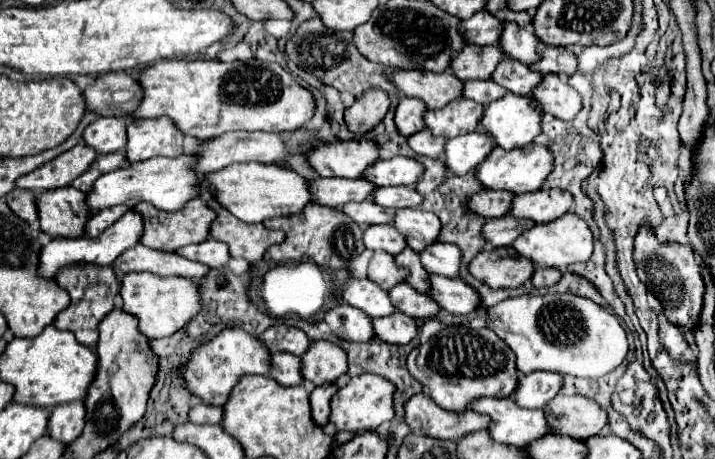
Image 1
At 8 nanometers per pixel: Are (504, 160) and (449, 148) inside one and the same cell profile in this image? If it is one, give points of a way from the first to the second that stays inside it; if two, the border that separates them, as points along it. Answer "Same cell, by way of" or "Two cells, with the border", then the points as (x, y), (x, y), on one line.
Two cells, with the border (473, 172), (489, 155), (494, 145)

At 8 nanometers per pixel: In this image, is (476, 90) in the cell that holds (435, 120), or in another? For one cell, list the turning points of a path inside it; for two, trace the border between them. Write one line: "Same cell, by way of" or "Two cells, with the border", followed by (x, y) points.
Two cells, with the border (463, 96), (466, 99), (472, 100), (473, 102), (480, 103), (480, 105), (483, 105), (485, 108)

